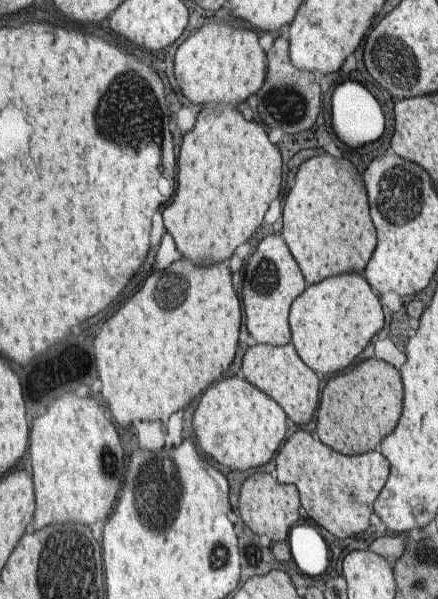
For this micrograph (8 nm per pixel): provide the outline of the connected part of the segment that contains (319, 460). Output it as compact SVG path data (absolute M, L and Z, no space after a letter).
M305 430L295 432L289 438L289 442L281 446L281 452L275 458L275 472L280 483L294 484L299 488L301 506L305 514L337 538L347 538L365 532L365 528L369 526L369 518L373 514L373 506L376 506L377 498L380 497L391 476L389 462L381 452L369 451L357 456L344 455Z

